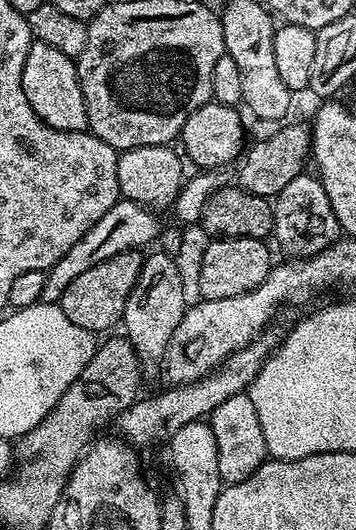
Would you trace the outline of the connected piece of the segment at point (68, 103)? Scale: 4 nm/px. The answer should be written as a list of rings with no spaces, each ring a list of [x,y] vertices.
[[[32,42],[26,53],[26,65],[22,65],[22,89],[30,109],[46,125],[59,131],[88,131],[86,101],[78,81],[76,60],[66,57],[66,53],[58,53],[58,49],[45,43]]]

